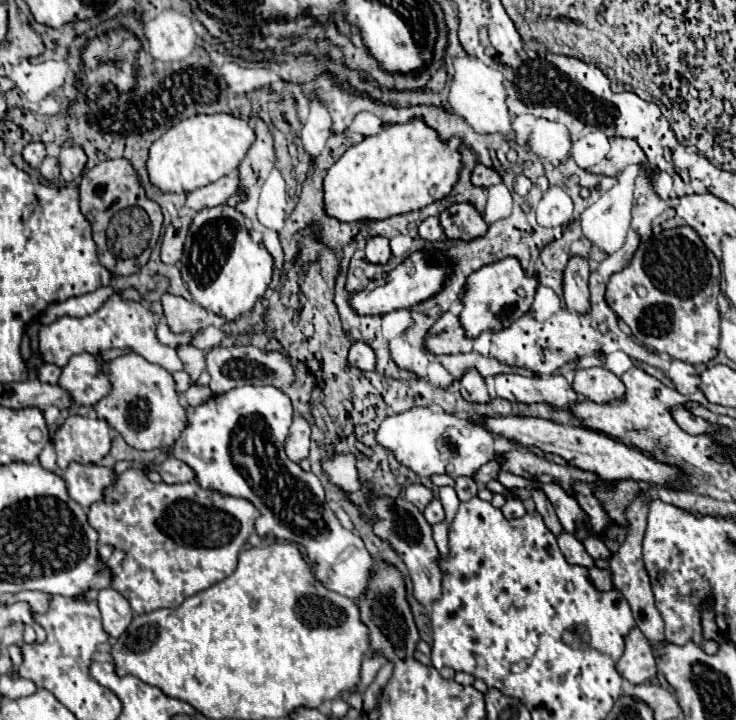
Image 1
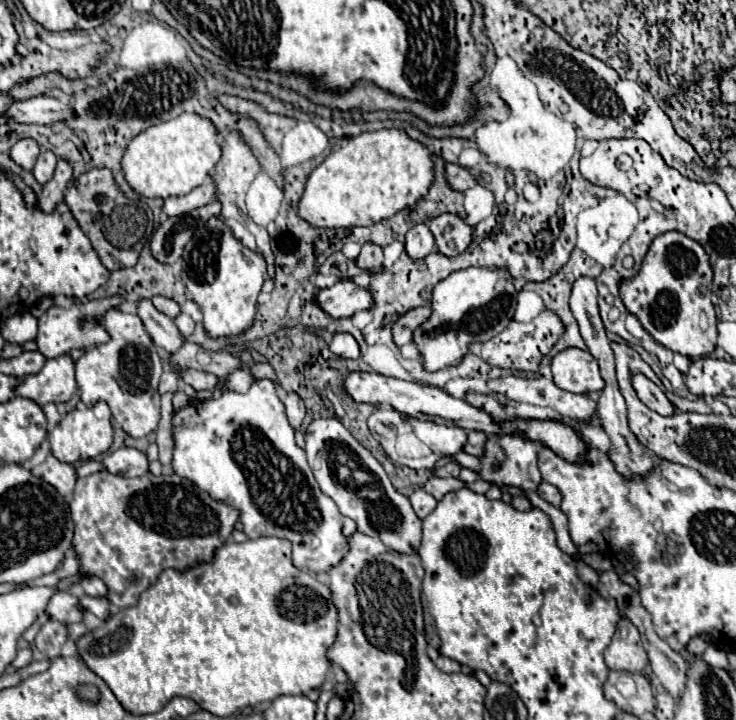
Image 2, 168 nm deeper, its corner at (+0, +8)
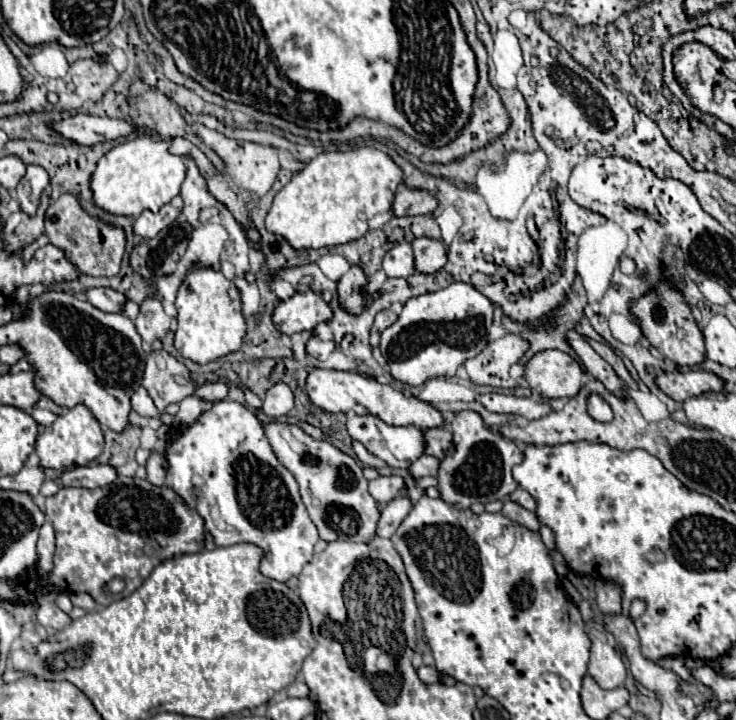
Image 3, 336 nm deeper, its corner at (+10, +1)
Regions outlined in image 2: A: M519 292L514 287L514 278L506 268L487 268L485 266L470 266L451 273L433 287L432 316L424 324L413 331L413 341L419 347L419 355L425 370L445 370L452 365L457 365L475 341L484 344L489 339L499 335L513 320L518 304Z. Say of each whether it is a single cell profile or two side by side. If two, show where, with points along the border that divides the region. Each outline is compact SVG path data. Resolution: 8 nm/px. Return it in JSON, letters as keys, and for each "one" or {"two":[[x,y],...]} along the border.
{"A":"one"}

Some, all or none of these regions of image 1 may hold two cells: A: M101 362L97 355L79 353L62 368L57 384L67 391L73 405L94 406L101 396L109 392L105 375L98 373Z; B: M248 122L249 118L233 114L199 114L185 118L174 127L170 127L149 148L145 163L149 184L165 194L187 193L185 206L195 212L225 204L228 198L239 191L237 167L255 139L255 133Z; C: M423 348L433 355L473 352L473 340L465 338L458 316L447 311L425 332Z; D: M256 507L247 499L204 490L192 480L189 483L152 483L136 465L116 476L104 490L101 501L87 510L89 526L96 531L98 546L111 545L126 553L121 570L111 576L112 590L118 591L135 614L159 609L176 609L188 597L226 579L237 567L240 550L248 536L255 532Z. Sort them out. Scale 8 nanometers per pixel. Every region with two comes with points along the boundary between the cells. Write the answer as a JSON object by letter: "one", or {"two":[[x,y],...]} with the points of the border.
{"A":"one","B":{"two":[[236,172],[233,171],[223,175],[215,181],[187,193]]},"C":"one","D":"one"}

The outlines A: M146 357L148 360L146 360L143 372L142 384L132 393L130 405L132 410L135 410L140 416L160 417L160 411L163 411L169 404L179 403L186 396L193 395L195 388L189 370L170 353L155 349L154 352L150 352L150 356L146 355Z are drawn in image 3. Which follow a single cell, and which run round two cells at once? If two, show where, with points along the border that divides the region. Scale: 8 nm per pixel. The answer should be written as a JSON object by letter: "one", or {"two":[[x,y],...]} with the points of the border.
{"A":{"two":[[141,384],[150,398],[159,411]]}}

